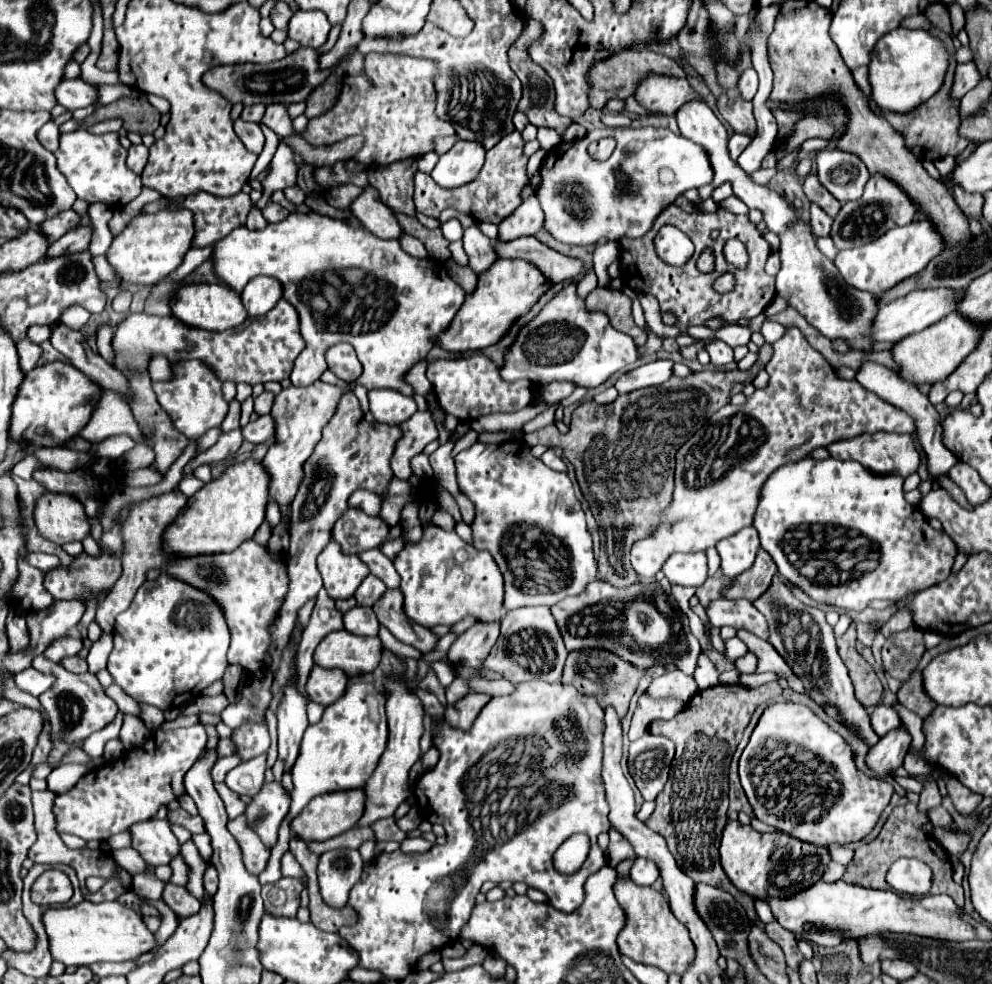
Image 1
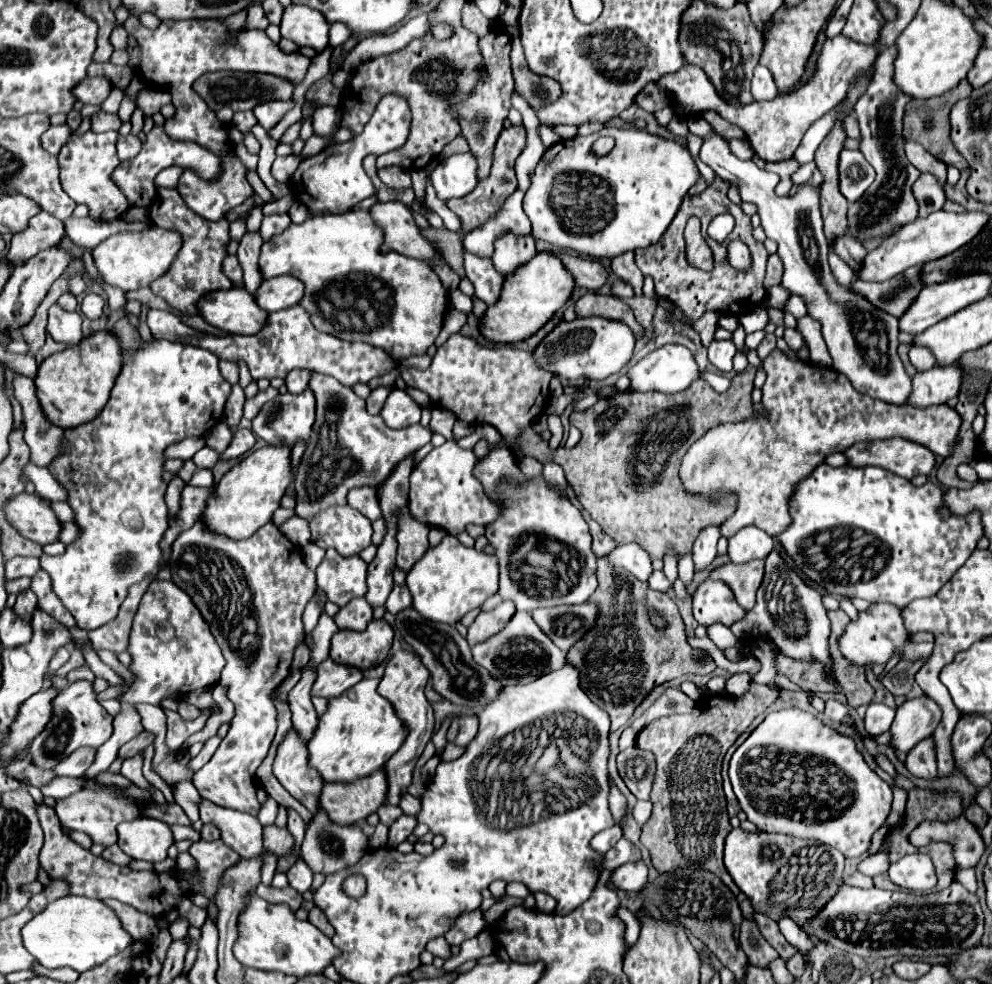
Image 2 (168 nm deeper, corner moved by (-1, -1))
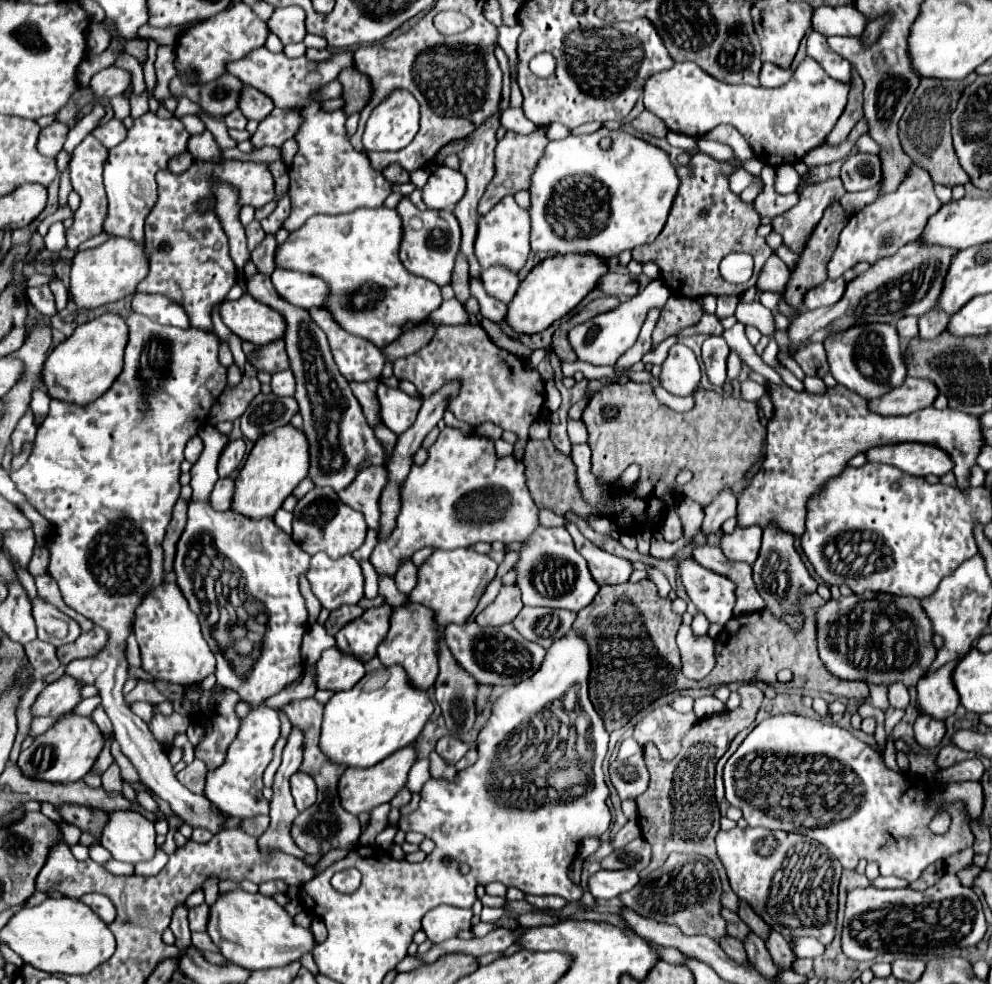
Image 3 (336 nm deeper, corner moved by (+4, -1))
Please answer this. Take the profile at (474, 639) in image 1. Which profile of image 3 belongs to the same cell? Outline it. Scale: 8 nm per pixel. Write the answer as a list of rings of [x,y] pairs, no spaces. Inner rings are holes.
[[[502,586],[500,594],[494,598],[492,604],[488,604],[478,616],[476,622],[480,626],[502,626],[512,622],[518,612],[522,610],[522,600],[520,600],[520,590],[516,586]]]

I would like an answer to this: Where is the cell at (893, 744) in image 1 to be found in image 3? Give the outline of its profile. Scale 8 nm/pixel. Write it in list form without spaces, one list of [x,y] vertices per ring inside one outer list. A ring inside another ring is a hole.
[[[950,662],[922,678],[916,686],[918,714],[932,714],[932,718],[946,720],[958,708],[958,694],[952,684],[952,670],[956,662]]]

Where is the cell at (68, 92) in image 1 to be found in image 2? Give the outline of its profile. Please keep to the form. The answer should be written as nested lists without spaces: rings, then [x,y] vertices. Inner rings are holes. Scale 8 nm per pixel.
[[[85,78],[83,82],[79,82],[79,86],[75,86],[73,94],[77,94],[77,98],[85,104],[103,104],[105,98],[111,92],[111,82],[107,78]]]

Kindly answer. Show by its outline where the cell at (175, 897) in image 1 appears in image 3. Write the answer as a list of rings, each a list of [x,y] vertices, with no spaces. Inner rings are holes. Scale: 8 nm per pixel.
[[[200,904],[196,908],[192,908],[188,912],[188,920],[190,920],[190,930],[192,932],[206,932],[206,922],[210,918],[210,906],[208,904]]]

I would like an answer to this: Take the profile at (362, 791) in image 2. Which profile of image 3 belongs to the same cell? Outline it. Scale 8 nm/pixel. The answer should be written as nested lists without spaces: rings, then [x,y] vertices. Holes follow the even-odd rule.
[[[406,746],[372,768],[360,768],[360,770],[348,768],[342,774],[342,778],[338,780],[338,798],[342,800],[342,808],[346,812],[358,816],[362,812],[372,812],[376,806],[380,806],[384,802],[390,802],[394,798],[394,794],[406,784],[408,770],[416,762],[416,758],[418,758],[418,754],[416,754],[414,746]]]

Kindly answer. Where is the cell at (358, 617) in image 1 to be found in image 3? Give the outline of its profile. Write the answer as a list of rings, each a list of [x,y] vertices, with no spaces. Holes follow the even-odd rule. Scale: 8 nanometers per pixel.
[[[354,604],[354,606],[340,606],[340,608],[336,608],[336,610],[330,612],[330,618],[326,620],[324,626],[326,626],[328,634],[334,636],[342,626],[346,626],[352,620],[356,620],[362,614],[364,614],[364,608],[358,606],[358,604]]]

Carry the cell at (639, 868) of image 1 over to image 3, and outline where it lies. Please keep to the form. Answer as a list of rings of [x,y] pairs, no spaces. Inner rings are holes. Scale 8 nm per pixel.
[[[598,870],[588,880],[588,890],[594,894],[594,898],[616,898],[628,890],[632,890],[638,884],[638,872],[636,870]]]

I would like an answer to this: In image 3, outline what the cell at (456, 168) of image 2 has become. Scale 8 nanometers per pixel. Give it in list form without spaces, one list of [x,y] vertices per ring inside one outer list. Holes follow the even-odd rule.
[[[438,166],[426,186],[422,188],[422,200],[426,202],[428,208],[434,210],[444,210],[444,208],[454,208],[458,200],[464,196],[466,180],[460,170],[452,170],[448,166]]]

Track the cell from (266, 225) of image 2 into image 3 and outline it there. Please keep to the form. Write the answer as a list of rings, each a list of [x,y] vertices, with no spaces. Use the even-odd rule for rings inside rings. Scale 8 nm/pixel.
[[[266,234],[264,240],[252,250],[252,262],[262,274],[272,274],[274,272],[274,252],[276,252],[276,236]]]

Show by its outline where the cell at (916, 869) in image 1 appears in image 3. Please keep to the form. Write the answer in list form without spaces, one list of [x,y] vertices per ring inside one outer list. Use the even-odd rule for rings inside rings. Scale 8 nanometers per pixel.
[[[780,714],[762,720],[728,758],[724,766],[724,788],[726,800],[742,810],[748,826],[796,832],[818,842],[832,842],[832,854],[840,858],[844,868],[854,870],[862,858],[876,860],[882,876],[898,876],[906,882],[916,882],[934,860],[948,858],[974,842],[970,826],[962,824],[966,812],[966,808],[962,810],[962,802],[948,808],[952,814],[950,830],[942,836],[932,834],[928,822],[936,814],[936,808],[930,804],[924,784],[918,786],[906,774],[890,772],[884,766],[884,758],[874,748],[842,726],[800,714]]]

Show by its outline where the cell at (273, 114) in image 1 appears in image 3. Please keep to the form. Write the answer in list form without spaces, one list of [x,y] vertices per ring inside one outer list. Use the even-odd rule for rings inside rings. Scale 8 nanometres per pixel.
[[[244,86],[238,108],[242,110],[242,114],[248,120],[262,122],[262,118],[266,118],[270,114],[270,110],[274,110],[274,102],[270,98],[266,98],[266,94],[260,94],[260,90]]]

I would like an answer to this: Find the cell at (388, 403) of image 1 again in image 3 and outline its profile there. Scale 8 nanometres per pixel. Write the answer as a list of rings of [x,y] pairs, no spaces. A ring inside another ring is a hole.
[[[378,382],[378,402],[380,402],[380,420],[394,432],[406,432],[422,406],[422,400],[404,394],[400,388],[390,388],[384,382]]]

